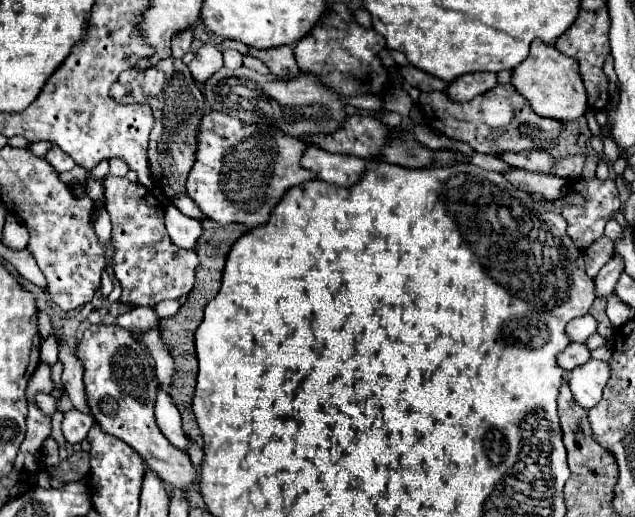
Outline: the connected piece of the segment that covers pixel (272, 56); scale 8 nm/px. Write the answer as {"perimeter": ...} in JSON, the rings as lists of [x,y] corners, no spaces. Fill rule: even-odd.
{"perimeter":[[[248,46],[248,54],[262,60],[270,68],[270,72],[276,76],[296,78],[296,74],[298,74],[296,58],[294,58],[290,46],[278,46],[278,48],[270,48],[270,50],[256,50],[256,48]]]}

